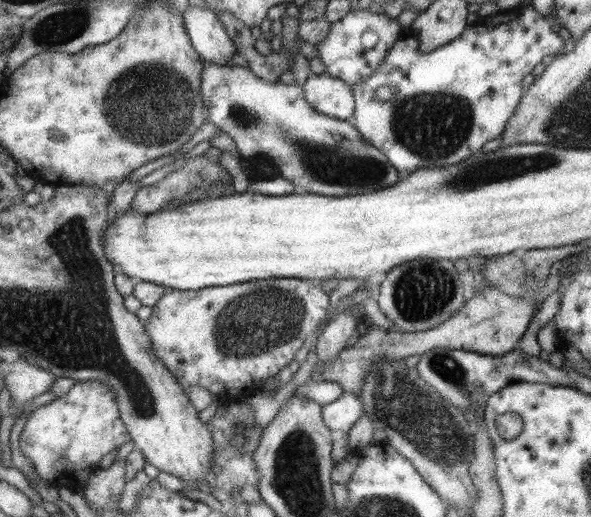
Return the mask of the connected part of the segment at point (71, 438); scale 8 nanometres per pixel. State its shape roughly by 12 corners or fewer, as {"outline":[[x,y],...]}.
{"outline":[[95,379],[28,414],[18,447],[36,478],[82,490],[130,440]]}

